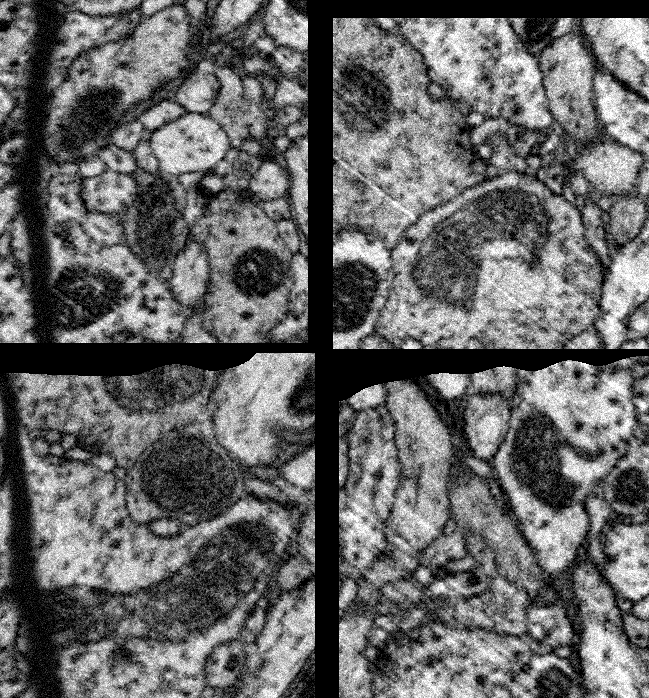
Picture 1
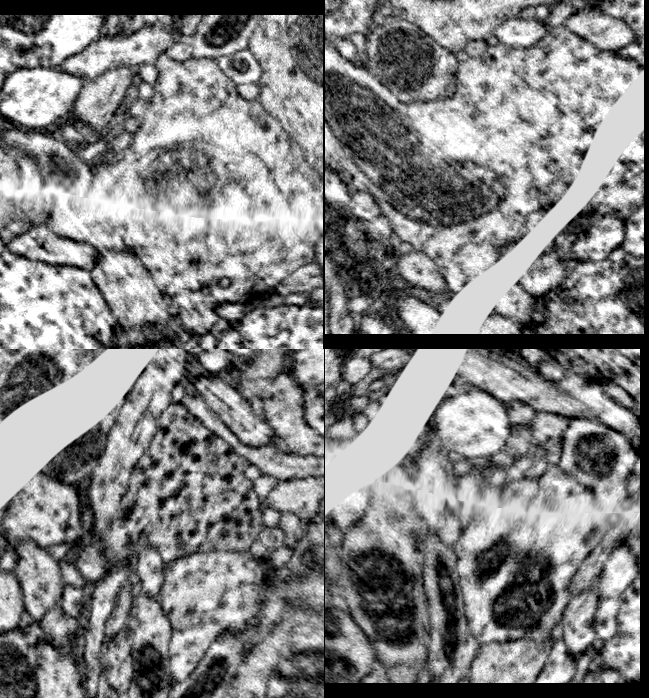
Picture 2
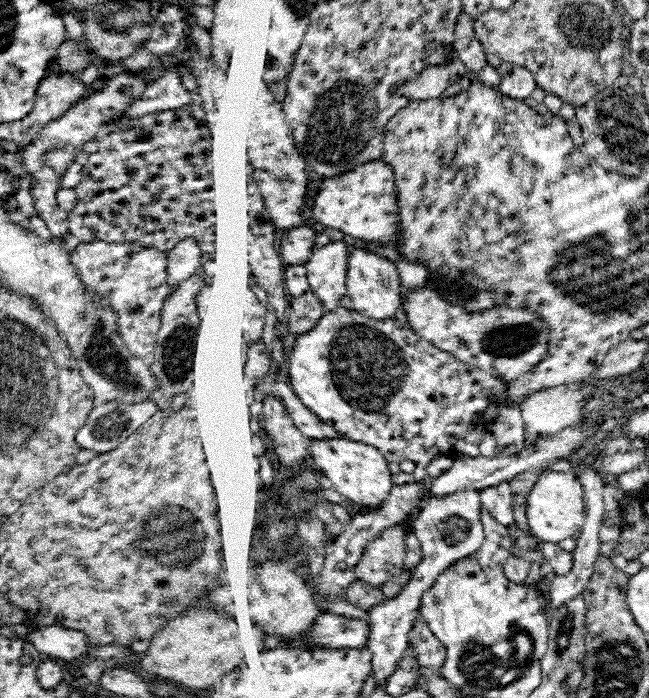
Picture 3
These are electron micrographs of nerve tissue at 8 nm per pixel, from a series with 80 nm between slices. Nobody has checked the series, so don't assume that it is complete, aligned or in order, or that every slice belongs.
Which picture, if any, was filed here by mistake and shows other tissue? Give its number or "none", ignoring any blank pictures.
none

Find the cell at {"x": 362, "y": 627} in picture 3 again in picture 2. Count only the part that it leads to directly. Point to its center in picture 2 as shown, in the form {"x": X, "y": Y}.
{"x": 39, "y": 243}

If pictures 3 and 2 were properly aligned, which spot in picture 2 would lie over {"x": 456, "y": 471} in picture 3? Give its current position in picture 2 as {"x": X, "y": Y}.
{"x": 593, "y": 394}

